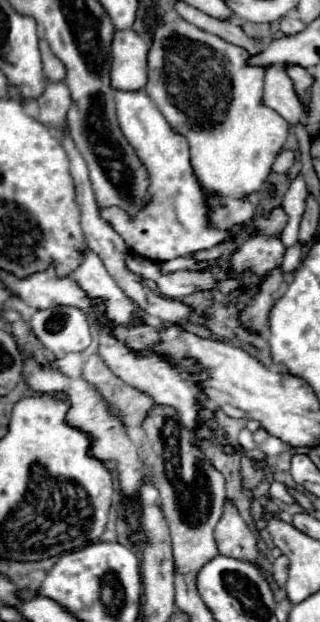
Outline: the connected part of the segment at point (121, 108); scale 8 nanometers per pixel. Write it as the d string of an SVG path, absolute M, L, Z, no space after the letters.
M117 91L115 103L117 103L119 127L149 175L151 203L143 207L137 217L131 217L121 207L99 207L101 219L105 219L123 237L129 253L145 257L155 263L163 263L181 255L193 255L197 251L211 249L237 235L239 239L255 235L281 235L283 227L287 225L287 215L281 207L275 207L267 215L257 211L255 217L247 223L247 227L237 225L227 231L211 227L207 195L193 173L187 139L171 129L171 125L161 115L157 105L143 91L139 93Z

